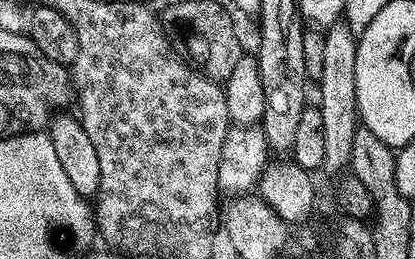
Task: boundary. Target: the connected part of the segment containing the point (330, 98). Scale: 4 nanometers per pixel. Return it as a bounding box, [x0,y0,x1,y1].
[318,23,358,170]

